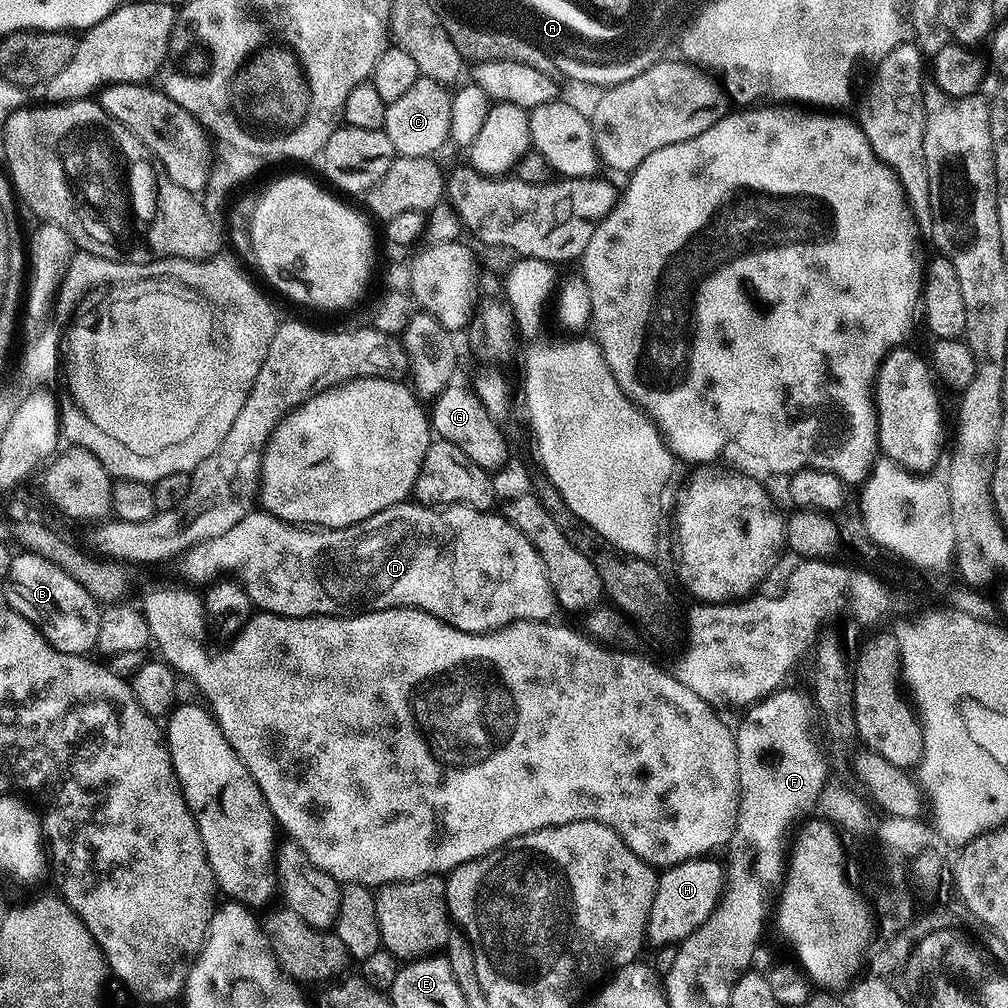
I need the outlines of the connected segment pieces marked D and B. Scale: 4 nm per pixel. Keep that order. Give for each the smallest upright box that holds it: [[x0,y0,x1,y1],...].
[[182,502,557,634],[2,550,101,656]]

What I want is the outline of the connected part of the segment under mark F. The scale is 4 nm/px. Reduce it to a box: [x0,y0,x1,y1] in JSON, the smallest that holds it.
[734,687,830,858]

